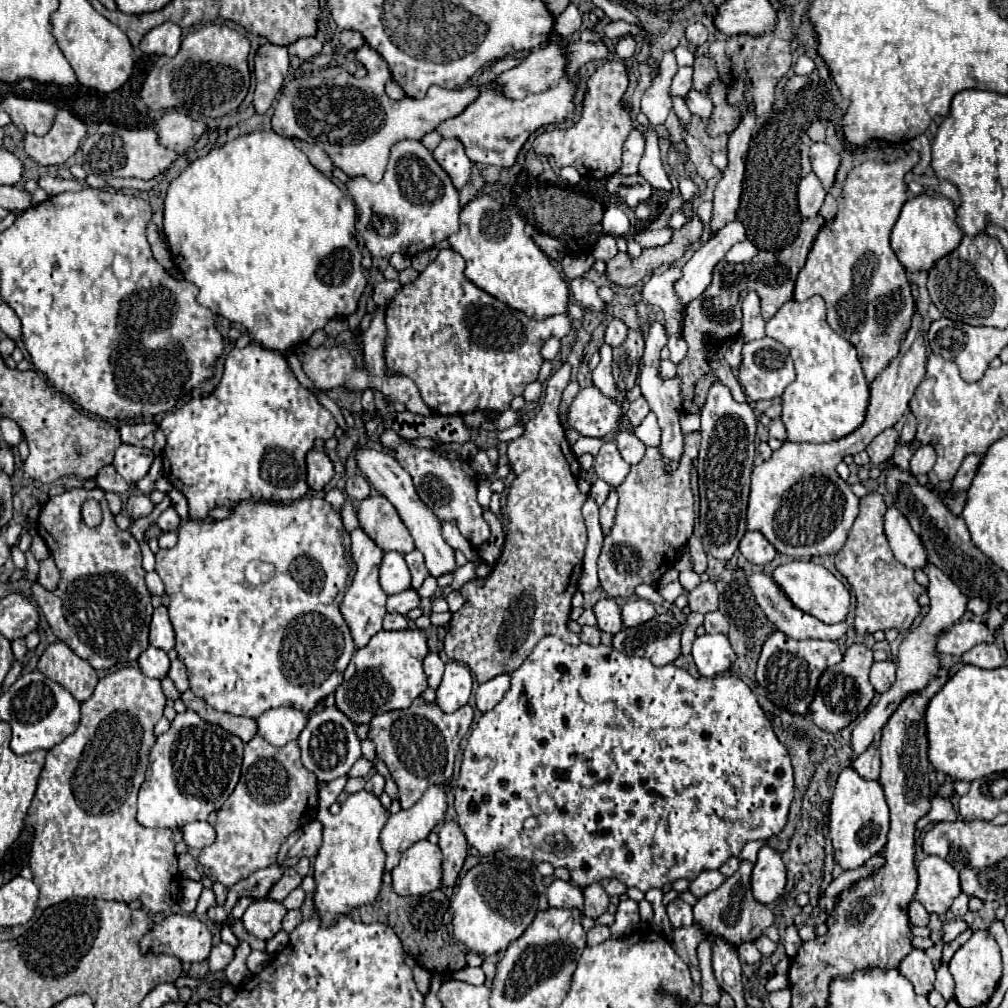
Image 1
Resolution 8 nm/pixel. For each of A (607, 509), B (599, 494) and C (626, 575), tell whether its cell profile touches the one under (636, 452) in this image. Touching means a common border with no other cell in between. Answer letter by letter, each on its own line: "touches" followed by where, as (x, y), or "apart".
A: apart
B: apart
C: touches (641, 458)

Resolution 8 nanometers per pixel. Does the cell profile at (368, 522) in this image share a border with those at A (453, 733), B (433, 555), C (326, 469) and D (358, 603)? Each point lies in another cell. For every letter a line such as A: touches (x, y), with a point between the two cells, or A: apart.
A: apart
B: touches (400, 518)
C: apart
D: touches (371, 539)

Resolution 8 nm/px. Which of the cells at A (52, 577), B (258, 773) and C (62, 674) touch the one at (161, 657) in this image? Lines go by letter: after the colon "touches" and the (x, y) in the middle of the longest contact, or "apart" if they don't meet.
A: apart
B: apart
C: apart

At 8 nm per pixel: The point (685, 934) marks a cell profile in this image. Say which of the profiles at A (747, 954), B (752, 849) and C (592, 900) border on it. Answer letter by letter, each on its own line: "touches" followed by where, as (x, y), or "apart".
A: apart
B: apart
C: apart

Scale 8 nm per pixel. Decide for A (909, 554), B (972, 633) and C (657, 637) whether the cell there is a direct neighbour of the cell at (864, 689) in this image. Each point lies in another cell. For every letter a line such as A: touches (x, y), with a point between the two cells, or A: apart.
A: apart
B: apart
C: apart

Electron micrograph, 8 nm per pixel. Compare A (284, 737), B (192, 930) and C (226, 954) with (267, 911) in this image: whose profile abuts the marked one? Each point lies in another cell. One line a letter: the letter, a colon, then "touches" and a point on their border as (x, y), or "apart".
A: apart
B: apart
C: apart

